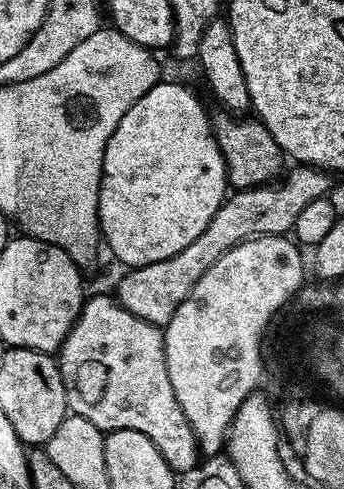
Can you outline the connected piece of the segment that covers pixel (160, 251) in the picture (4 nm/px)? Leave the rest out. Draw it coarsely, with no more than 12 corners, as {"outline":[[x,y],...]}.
{"outline":[[160,81],[113,129],[102,242],[144,267],[229,194],[213,119]]}

